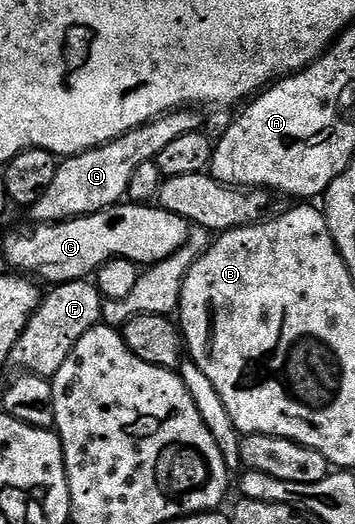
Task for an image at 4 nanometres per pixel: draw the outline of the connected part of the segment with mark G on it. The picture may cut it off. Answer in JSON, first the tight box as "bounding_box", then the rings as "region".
{"bounding_box":[29,109,204,225],"region":[[[195,109],[170,111],[168,115],[152,120],[146,126],[125,133],[120,139],[114,139],[112,143],[64,158],[57,169],[57,177],[53,177],[53,185],[49,185],[41,201],[31,206],[29,215],[39,225],[63,223],[66,219],[80,219],[86,215],[108,211],[110,207],[124,202],[129,183],[133,181],[133,175],[141,165],[153,163],[172,141],[178,141],[185,137],[185,133],[193,133],[204,126],[199,113]]]}

